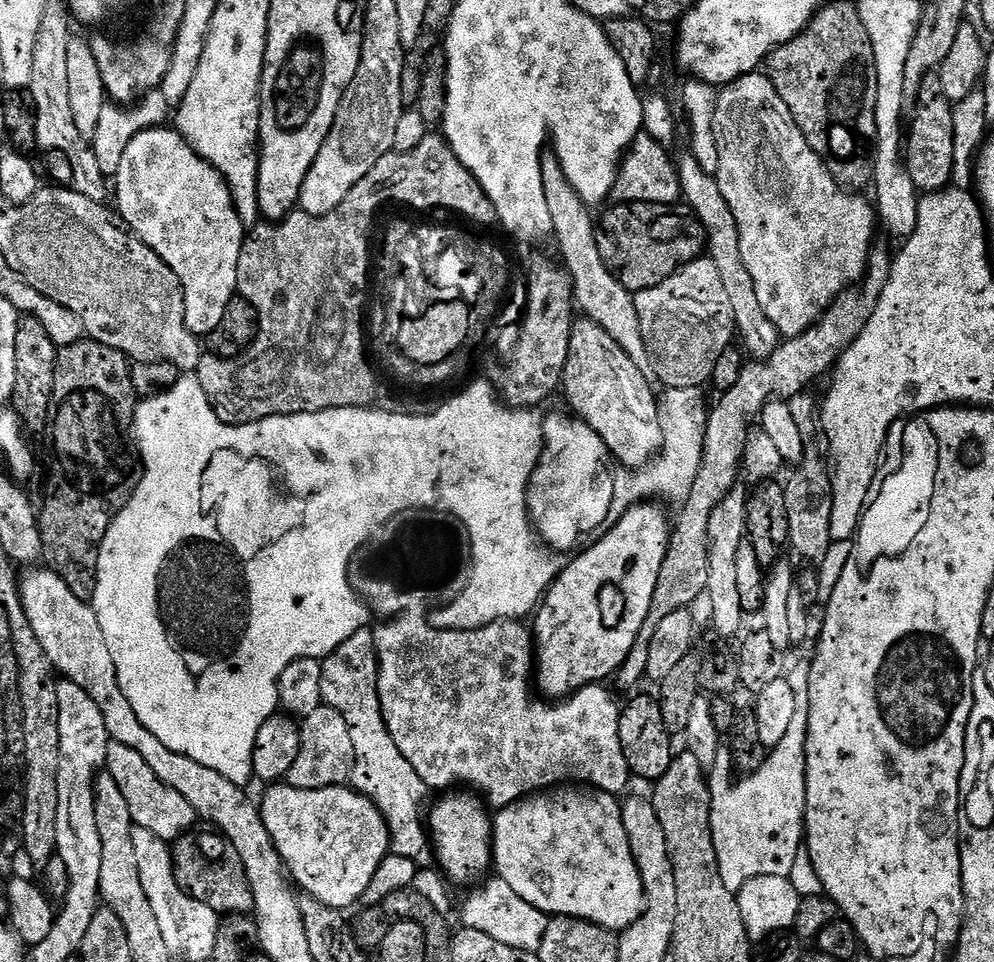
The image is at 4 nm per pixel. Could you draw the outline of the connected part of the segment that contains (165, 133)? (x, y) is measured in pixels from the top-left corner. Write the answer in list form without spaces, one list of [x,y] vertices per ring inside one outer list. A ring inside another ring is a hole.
[[[168,126],[150,128],[140,132],[126,146],[114,177],[114,200],[115,196],[115,207],[121,221],[143,244],[150,246],[150,250],[154,250],[154,254],[158,254],[158,258],[170,266],[170,270],[174,270],[184,291],[186,326],[193,336],[207,337],[218,326],[218,322],[222,322],[226,306],[237,295],[238,258],[242,254],[246,235],[246,225],[236,213],[222,174],[210,162],[203,160],[179,132]]]

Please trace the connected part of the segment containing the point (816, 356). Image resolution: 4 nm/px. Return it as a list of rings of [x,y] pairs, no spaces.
[[[873,243],[872,253],[868,255],[868,268],[859,284],[847,288],[803,334],[785,339],[769,360],[745,363],[736,385],[719,393],[720,401],[711,405],[698,478],[694,480],[688,499],[683,501],[684,510],[674,520],[674,527],[668,538],[666,558],[662,562],[662,570],[658,570],[658,586],[654,586],[654,602],[650,602],[650,614],[646,614],[646,622],[643,623],[626,662],[614,677],[614,682],[617,682],[622,691],[636,687],[646,678],[651,641],[665,618],[674,614],[674,610],[691,609],[692,603],[707,593],[710,582],[710,516],[714,514],[715,507],[737,487],[736,475],[741,475],[742,472],[748,434],[753,431],[764,408],[773,398],[805,391],[812,386],[808,384],[814,383],[819,376],[827,377],[844,357],[846,349],[858,338],[858,334],[862,334],[866,322],[870,322],[878,306],[878,298],[882,298],[882,290],[886,290],[894,259],[893,253],[888,253],[887,246],[880,243]]]

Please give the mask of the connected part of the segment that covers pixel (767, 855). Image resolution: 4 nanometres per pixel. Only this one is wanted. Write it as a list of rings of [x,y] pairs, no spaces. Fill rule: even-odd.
[[[798,718],[786,730],[778,748],[771,749],[766,762],[756,772],[741,777],[740,782],[734,784],[734,766],[729,757],[719,757],[709,771],[711,836],[718,854],[722,882],[731,892],[737,893],[752,878],[790,877],[805,837],[807,741],[808,723]]]

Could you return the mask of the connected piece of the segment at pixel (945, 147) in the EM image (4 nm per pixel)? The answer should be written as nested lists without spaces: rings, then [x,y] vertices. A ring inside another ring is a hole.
[[[939,74],[927,76],[922,84],[922,90],[918,92],[918,98],[914,105],[916,117],[912,120],[912,126],[906,130],[906,170],[914,182],[914,186],[921,193],[931,194],[942,192],[952,184],[952,171],[954,170],[954,102],[946,98],[942,90],[942,78]]]

